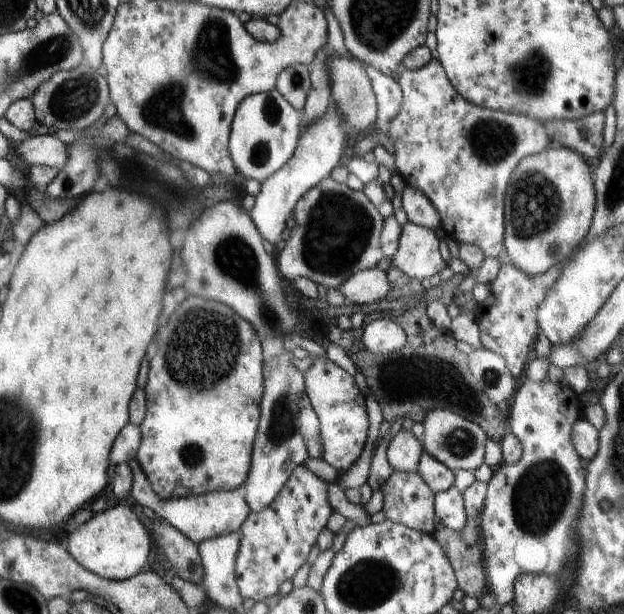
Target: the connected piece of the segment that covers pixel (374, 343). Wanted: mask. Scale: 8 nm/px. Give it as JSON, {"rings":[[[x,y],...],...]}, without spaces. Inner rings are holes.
{"rings":[[[384,318],[373,320],[365,326],[361,343],[373,353],[388,355],[406,345],[407,335],[401,325]]]}

